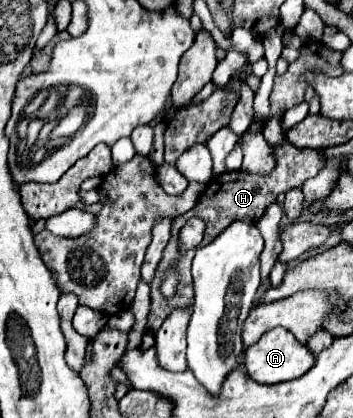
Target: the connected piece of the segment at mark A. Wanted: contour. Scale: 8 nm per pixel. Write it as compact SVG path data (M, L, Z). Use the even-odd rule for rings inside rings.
M275 327L263 333L263 337L255 345L251 345L245 351L245 355L247 355L247 361L245 361L247 373L261 383L281 383L281 381L297 379L303 373L307 373L315 363L315 355L307 349L307 345L299 343L287 329L281 329L281 327Z

